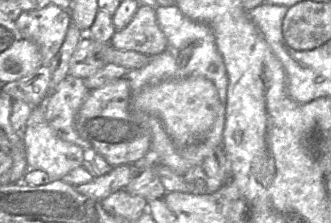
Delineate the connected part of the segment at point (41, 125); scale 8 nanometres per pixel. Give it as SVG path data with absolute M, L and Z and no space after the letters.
M34 106L23 134L28 169L46 172L51 181L62 178L82 166L84 150L62 140L45 118L45 106Z

